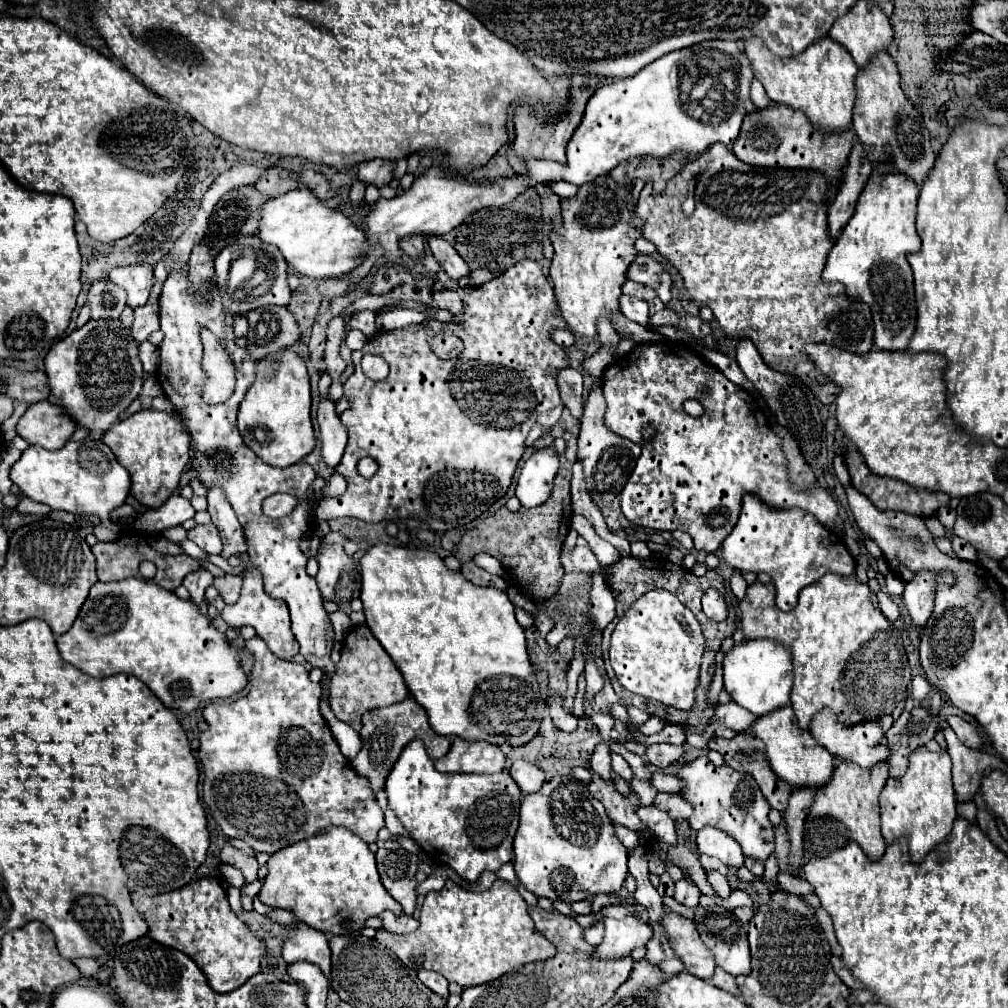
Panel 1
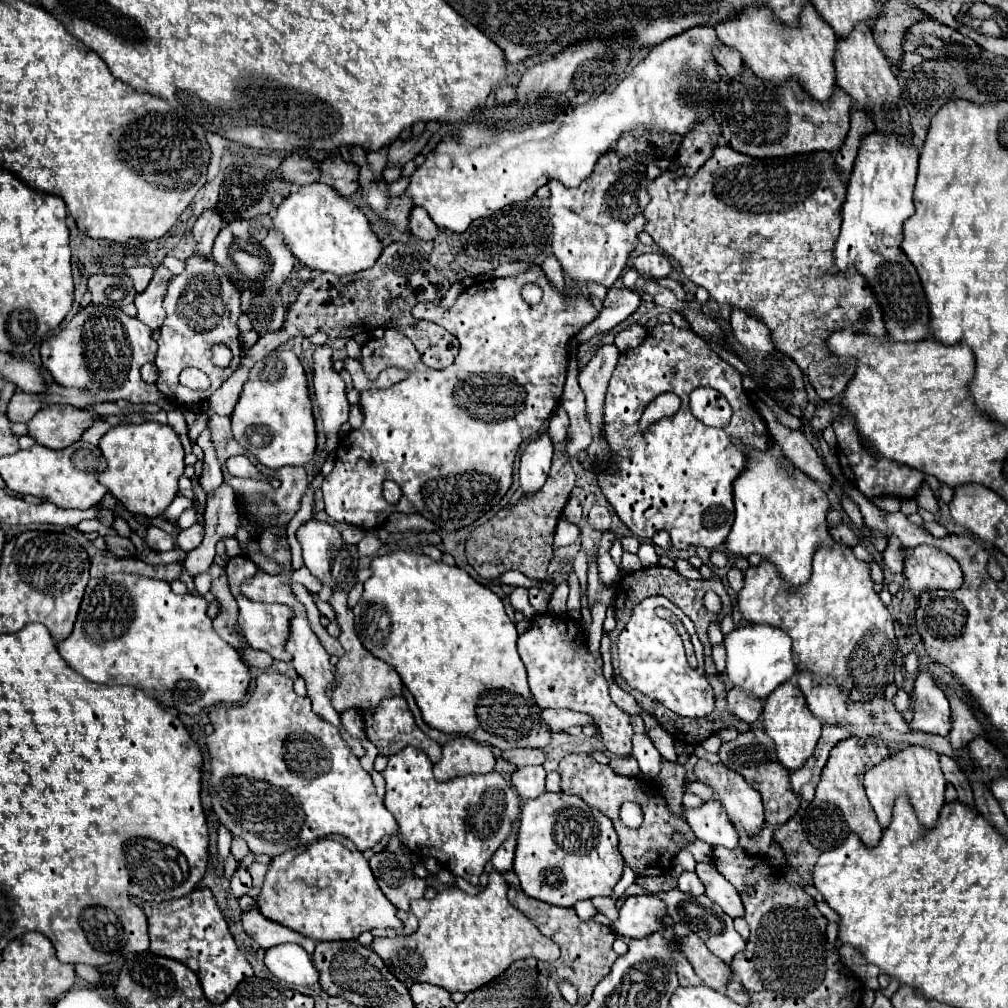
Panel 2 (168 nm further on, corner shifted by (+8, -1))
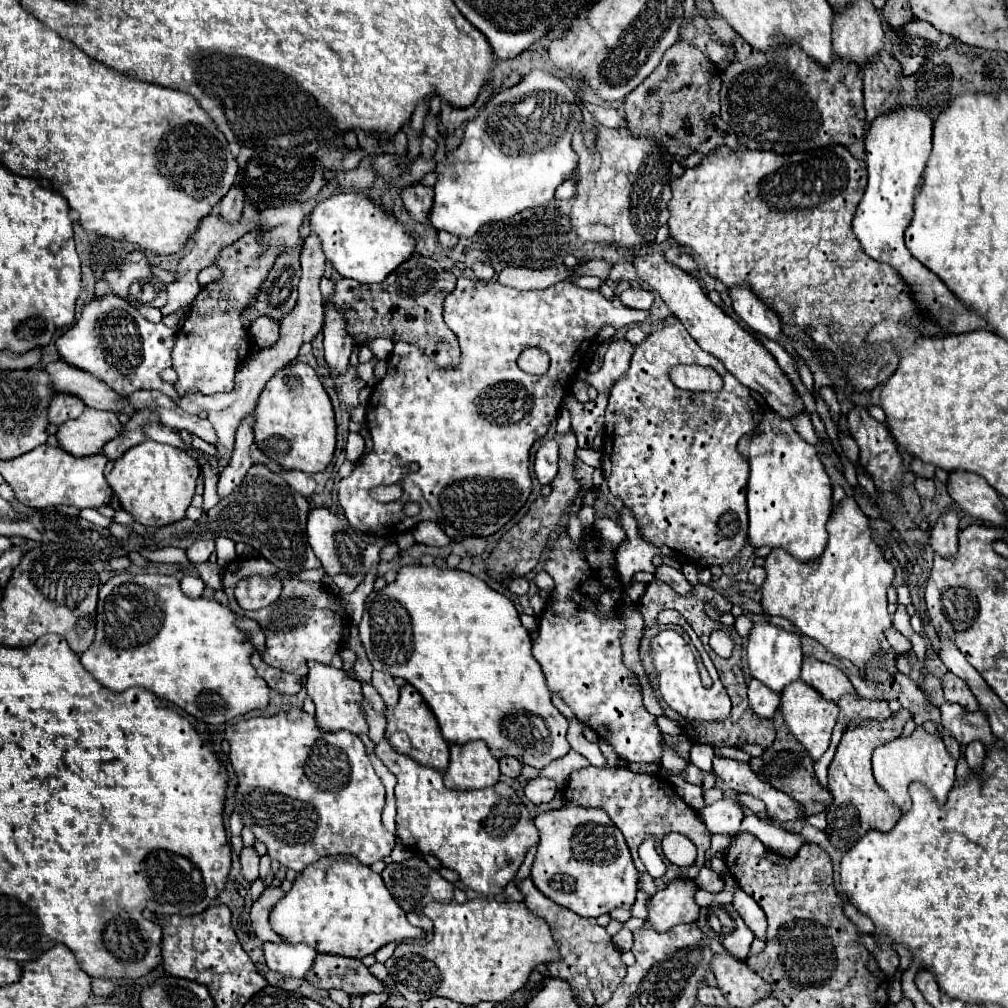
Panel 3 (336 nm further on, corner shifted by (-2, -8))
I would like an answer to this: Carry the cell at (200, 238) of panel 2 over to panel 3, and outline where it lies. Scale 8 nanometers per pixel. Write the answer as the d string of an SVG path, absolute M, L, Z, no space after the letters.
M233 185L233 187L229 189L229 193L227 193L227 195L221 199L221 203L219 203L221 217L223 217L225 221L231 221L231 223L239 221L241 209L243 209L243 201L245 201L243 189L241 189L239 185Z

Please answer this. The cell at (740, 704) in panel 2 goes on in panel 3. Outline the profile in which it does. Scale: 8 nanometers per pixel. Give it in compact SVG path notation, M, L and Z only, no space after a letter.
M751 679L751 683L749 683L749 703L751 703L751 709L759 717L773 717L775 709L781 703L781 695L771 693L771 689L767 689L767 685Z

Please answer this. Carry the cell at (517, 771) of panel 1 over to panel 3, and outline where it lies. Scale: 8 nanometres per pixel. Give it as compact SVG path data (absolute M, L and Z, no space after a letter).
M537 777L525 783L523 793L529 801L533 801L535 805L541 803L549 803L555 797L555 781L547 779L547 777Z

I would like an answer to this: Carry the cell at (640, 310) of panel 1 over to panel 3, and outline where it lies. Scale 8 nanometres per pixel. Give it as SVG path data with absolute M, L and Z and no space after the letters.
M631 287L631 289L627 289L625 293L621 293L621 301L623 301L627 307L631 307L631 309L641 309L641 311L651 309L653 299L655 299L653 293L647 291L647 289L635 289L635 287Z

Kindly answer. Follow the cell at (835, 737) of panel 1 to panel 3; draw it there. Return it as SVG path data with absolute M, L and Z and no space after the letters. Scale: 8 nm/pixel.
M815 657L803 659L801 679L807 685L815 687L825 699L831 699L831 701L839 701L839 697L845 693L855 693L851 681L841 669L837 669L831 663L823 663Z

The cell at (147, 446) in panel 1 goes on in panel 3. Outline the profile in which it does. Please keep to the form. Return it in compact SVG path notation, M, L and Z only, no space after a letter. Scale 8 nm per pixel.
M145 439L143 443L125 451L121 459L115 461L113 471L107 475L107 483L121 501L121 507L141 525L159 527L175 523L185 517L187 507L195 495L195 485L201 469L189 453Z

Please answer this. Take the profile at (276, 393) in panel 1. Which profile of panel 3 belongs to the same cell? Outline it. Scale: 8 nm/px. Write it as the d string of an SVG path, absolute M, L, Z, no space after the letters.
M289 363L277 375L269 379L263 393L257 401L257 419L255 419L255 443L257 447L273 461L277 461L283 469L297 469L303 473L319 473L323 471L335 453L335 415L333 405L323 389L319 377L307 363Z

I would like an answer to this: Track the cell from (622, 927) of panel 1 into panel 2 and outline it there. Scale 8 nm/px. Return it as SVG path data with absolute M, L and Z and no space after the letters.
M651 894L631 896L619 908L619 918L611 928L623 938L645 938L661 930L659 918L665 914L665 904L659 898Z

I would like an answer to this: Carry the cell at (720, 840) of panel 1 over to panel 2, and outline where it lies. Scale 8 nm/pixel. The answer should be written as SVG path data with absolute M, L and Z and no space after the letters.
M707 800L697 810L685 810L685 818L693 834L709 846L725 846L729 850L737 848L737 832L731 826L725 810L721 810L715 800Z

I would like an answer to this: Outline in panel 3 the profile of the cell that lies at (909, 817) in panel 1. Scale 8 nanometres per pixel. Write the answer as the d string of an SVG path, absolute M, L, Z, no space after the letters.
M915 727L909 737L897 737L889 741L889 745L881 745L873 751L873 775L901 811L905 811L905 799L909 799L907 787L911 781L925 783L937 801L943 803L955 783L955 761L945 749L939 733L927 733L923 727Z

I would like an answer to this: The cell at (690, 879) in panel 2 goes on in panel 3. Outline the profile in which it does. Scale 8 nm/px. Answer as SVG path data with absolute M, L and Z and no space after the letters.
M707 865L699 871L699 875L697 875L695 881L697 881L699 887L705 889L705 891L711 891L711 893L723 891L723 879L721 879L721 875L715 873L715 871L713 871L711 867L707 867Z

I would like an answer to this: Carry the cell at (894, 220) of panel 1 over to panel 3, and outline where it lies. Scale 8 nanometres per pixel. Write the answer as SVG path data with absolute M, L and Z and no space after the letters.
M899 105L895 111L883 113L871 123L865 135L869 183L853 217L853 231L869 257L879 263L889 263L901 273L901 277L911 287L919 307L941 325L943 335L975 329L989 331L991 327L987 321L977 311L961 303L951 293L951 289L933 271L921 265L905 247L903 233L913 219L913 195L921 185L925 163L931 153L931 131L931 117L927 117L927 113L921 109L915 109L915 105Z

